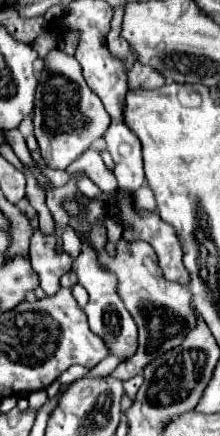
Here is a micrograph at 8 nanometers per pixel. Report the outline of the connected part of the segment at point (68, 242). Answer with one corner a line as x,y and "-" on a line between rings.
67,228
63,232
63,250
67,250
71,260
77,260
79,252
81,252
81,240
75,236
75,232
71,228

